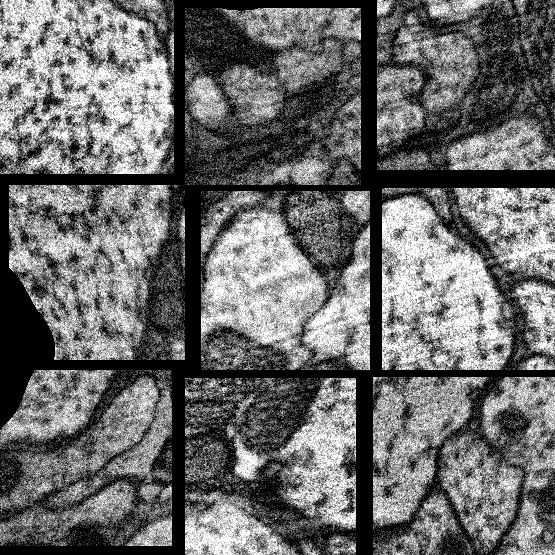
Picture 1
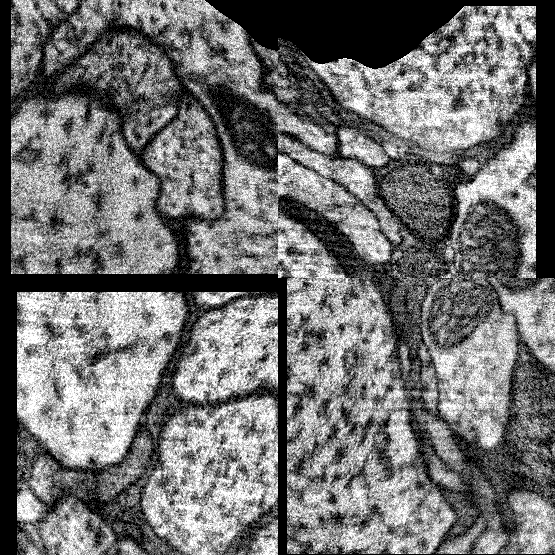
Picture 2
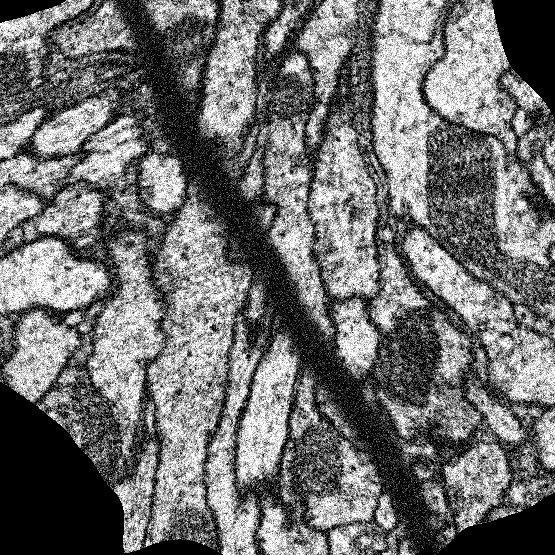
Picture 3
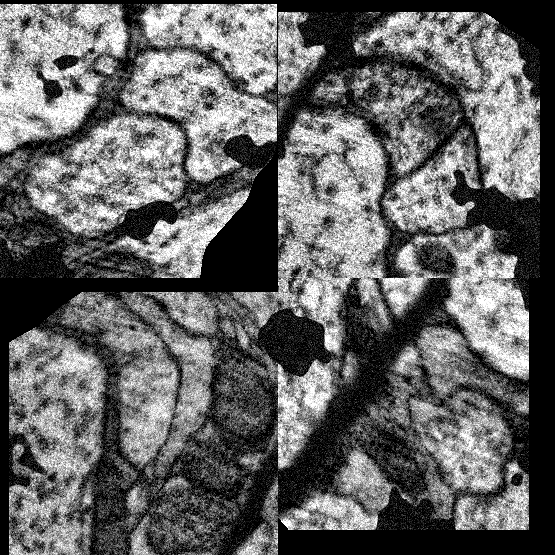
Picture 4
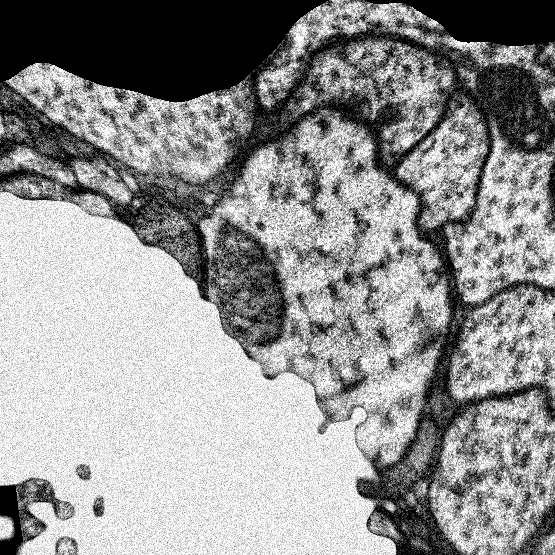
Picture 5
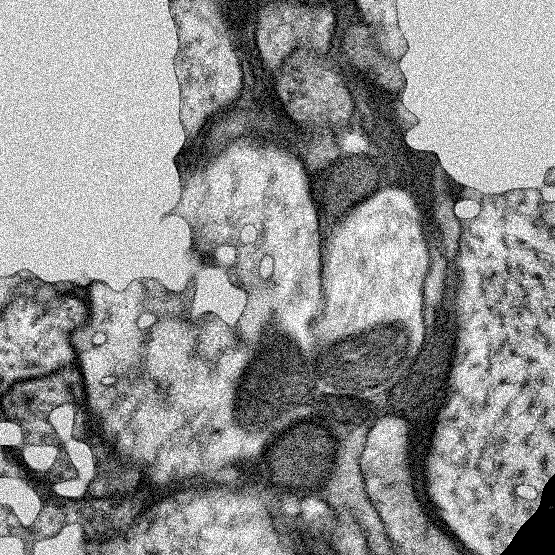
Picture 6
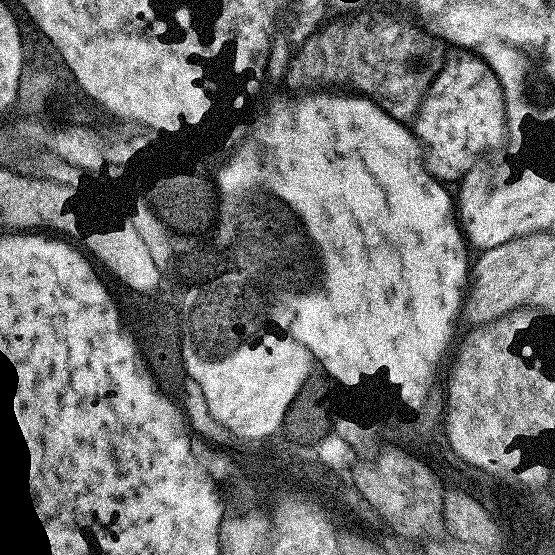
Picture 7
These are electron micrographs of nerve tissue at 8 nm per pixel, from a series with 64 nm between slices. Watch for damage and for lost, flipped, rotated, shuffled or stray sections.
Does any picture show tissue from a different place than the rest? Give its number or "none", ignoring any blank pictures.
3

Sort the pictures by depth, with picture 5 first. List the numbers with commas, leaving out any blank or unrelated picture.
5, 2, 6, 7, 1, 4

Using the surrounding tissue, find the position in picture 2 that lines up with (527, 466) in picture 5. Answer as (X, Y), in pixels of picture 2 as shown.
(239, 481)

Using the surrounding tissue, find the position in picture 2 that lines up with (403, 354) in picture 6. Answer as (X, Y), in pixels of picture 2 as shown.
(434, 323)

